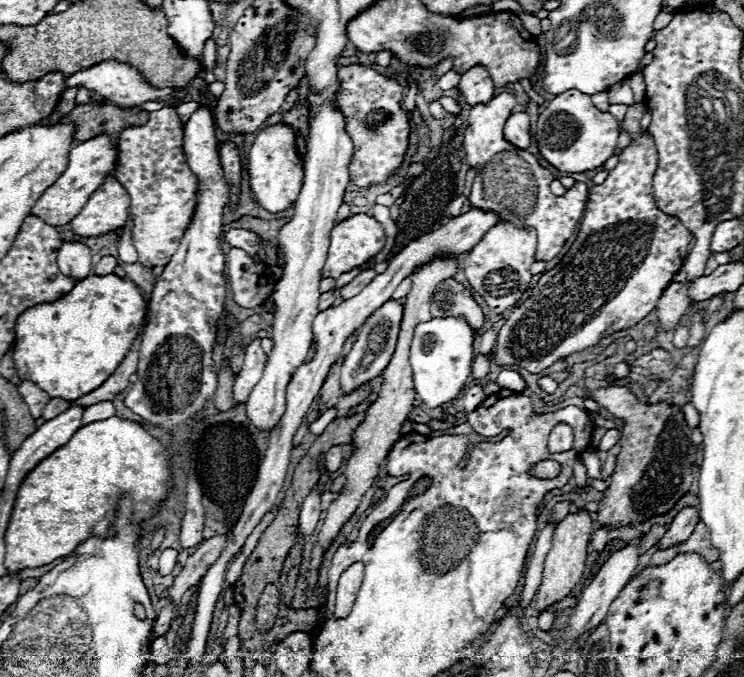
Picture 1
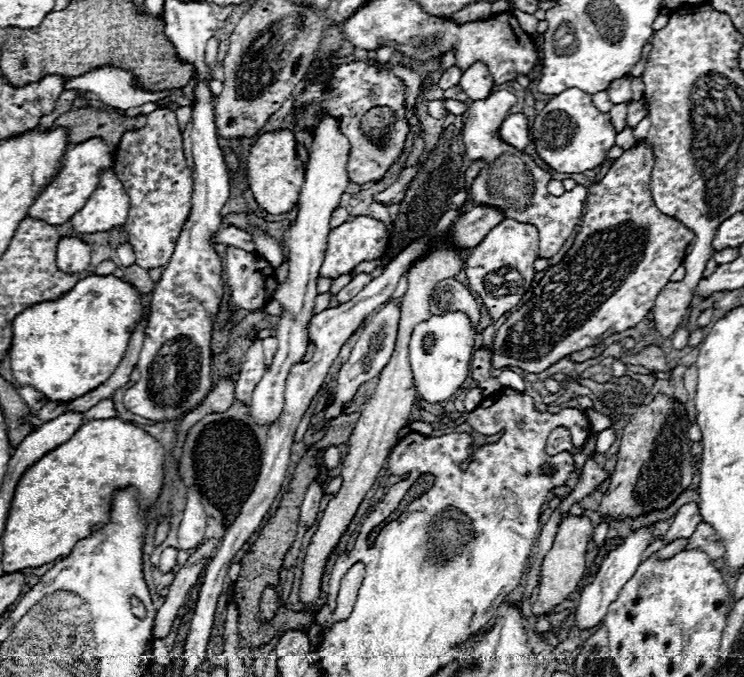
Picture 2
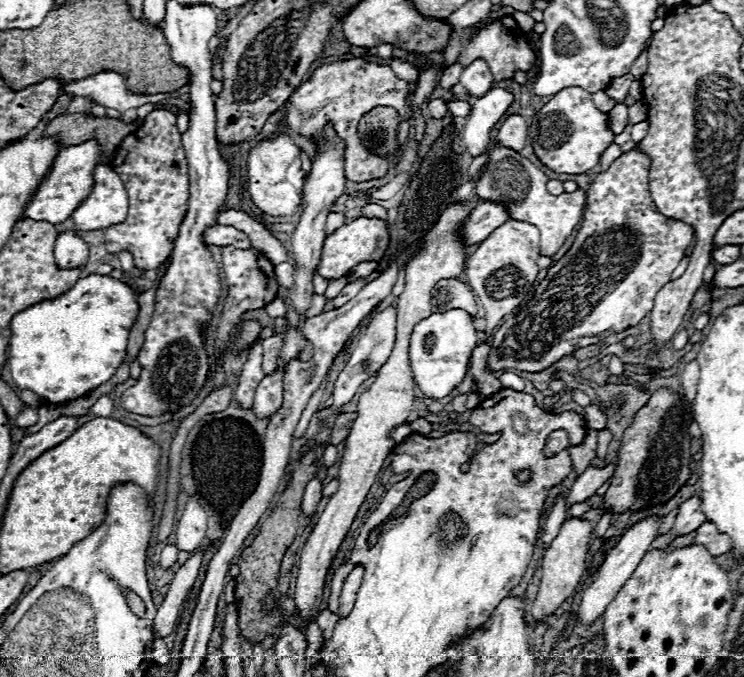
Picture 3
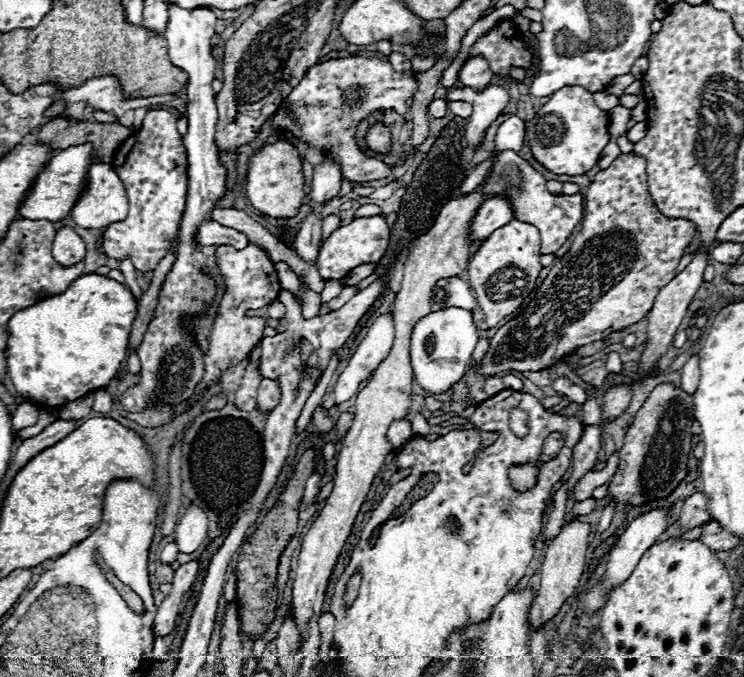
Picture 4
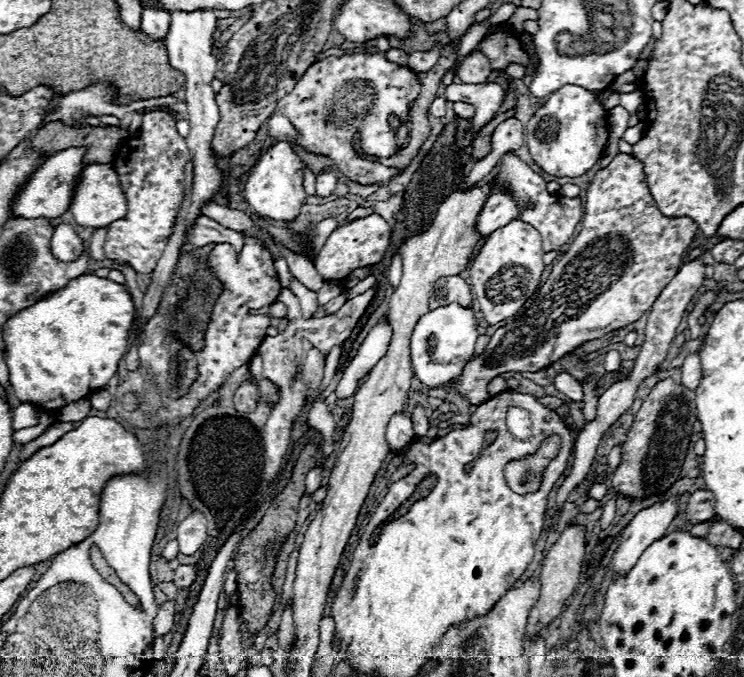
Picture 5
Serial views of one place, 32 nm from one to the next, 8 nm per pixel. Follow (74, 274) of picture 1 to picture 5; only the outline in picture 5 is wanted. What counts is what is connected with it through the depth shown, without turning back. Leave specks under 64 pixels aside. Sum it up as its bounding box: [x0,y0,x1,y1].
[52,224,84,262]

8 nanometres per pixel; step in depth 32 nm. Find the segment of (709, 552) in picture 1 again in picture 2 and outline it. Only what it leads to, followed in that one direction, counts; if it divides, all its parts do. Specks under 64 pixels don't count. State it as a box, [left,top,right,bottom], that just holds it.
[684,522,724,560]

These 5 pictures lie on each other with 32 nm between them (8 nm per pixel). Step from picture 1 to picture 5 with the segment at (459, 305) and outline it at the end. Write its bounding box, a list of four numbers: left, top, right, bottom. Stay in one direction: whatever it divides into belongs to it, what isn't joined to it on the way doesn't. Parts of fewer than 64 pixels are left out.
[430,276,474,310]

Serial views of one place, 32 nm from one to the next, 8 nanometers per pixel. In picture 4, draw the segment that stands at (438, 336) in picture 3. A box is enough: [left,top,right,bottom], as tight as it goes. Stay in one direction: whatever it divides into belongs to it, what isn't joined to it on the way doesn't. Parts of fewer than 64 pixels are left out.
[410,308,478,394]

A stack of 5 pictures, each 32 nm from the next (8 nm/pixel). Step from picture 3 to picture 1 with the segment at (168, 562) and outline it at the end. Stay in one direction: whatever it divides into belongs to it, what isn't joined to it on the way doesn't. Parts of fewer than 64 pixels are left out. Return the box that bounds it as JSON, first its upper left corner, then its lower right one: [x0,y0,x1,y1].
[158,548,178,576]

